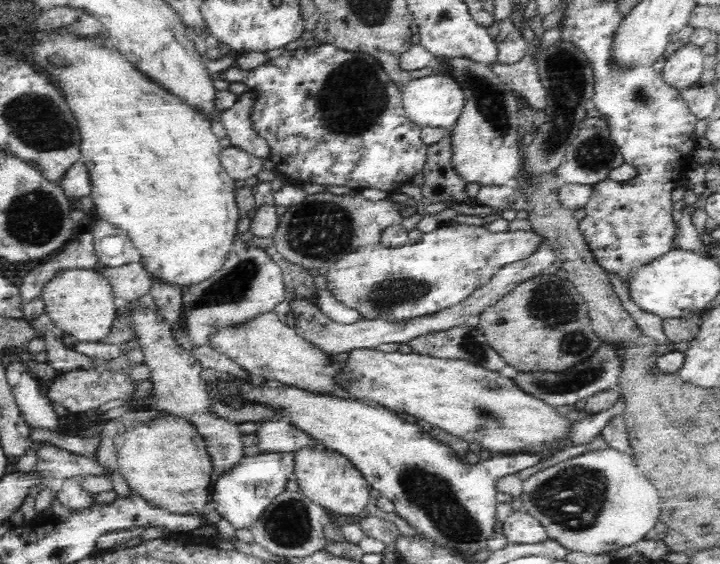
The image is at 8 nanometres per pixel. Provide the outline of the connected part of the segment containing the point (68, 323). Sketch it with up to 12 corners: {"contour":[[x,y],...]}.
{"contour":[[64,267],[39,290],[48,321],[99,342],[117,315],[110,281]]}

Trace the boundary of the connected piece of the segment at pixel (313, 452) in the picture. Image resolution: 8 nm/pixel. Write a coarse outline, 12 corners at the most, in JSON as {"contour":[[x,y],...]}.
{"contour":[[300,448],[304,496],[342,516],[366,513],[371,484],[344,454]]}

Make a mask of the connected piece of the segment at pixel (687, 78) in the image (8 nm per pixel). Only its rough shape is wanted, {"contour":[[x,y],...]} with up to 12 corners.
{"contour":[[688,42],[663,60],[662,78],[678,90],[700,79],[701,48]]}

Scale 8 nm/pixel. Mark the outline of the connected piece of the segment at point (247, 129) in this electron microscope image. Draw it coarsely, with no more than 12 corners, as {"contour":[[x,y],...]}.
{"contour":[[238,95],[214,120],[232,147],[267,160],[269,144],[249,124],[255,95]]}

